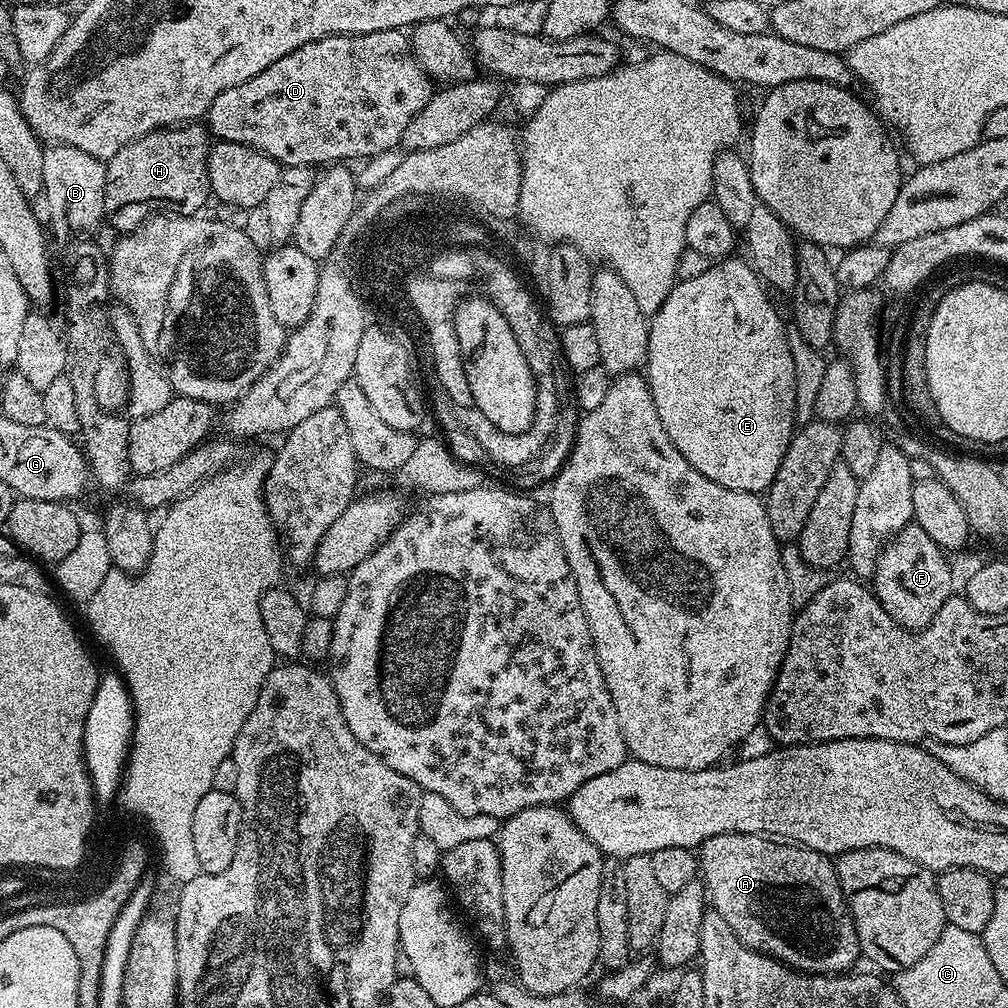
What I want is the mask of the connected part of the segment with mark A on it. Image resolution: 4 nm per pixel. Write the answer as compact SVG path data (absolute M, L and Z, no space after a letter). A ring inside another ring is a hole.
M737 832L734 834L718 834L714 838L707 840L705 844L700 845L698 849L698 872L702 877L707 899L710 901L711 911L722 914L722 918L726 918L726 926L730 926L730 930L734 930L737 938L748 948L753 948L755 952L764 952L768 956L773 956L781 964L787 964L788 967L795 968L797 972L805 974L815 974L817 976L843 974L857 967L856 960L861 959L858 934L854 930L854 922L848 914L844 895L836 877L836 865L823 852L815 852L791 842L781 842L779 839L769 838L763 834L759 836L738 834Z

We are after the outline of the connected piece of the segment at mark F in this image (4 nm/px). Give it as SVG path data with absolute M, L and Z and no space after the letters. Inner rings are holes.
M914 522L906 525L880 550L876 563L874 591L880 604L903 628L919 630L927 626L942 610L942 602L953 595L952 568L948 565L945 549L936 545L934 538Z

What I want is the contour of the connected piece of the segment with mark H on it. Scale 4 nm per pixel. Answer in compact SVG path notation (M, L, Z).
M183 123L175 127L160 128L144 137L129 142L113 157L106 161L106 190L104 191L104 214L107 223L117 228L117 233L127 234L140 227L146 219L144 208L167 210L177 216L195 216L207 200L210 200L208 187L208 149L210 133L203 123Z

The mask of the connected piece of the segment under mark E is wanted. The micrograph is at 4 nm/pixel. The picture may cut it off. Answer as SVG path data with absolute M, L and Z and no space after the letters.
M725 258L712 263L706 270L702 270L702 274L698 274L698 278L690 278L689 280L681 280L670 290L670 294L666 298L666 302L662 302L662 306L650 318L648 326L648 363L646 365L646 379L648 388L652 392L652 401L658 410L658 418L662 418L662 430L666 430L666 434L670 434L670 442L674 442L674 446L678 450L678 454L682 454L682 458L686 458L686 462L690 462L690 466L694 466L694 470L698 470L698 474L706 474L706 478L710 478L710 482L718 482L718 486L726 486L726 490L742 490L743 492L755 492L757 494L767 493L768 487L774 482L774 478L778 474L778 466L782 466L782 458L788 449L788 443L792 440L794 431L794 423L792 419L796 416L796 360L792 357L792 348L788 345L788 332L784 329L784 324L780 321L780 316L776 313L776 308L772 305L772 300L767 296L765 285L756 274L755 268L747 259L741 258Z

